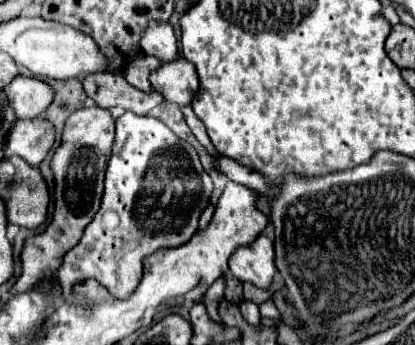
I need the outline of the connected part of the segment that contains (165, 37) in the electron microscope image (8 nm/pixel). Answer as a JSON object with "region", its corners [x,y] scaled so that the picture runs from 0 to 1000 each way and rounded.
{"region":[[[364,64],[345,99],[340,139],[349,157],[383,168],[393,186],[427,168],[427,110],[407,64]]]}

